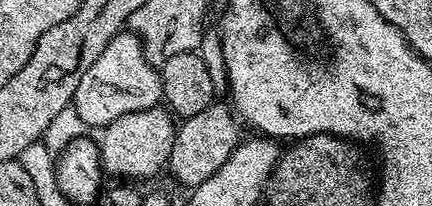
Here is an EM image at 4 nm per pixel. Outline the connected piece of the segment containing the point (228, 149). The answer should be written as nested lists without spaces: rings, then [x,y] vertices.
[[[220,104],[205,108],[205,112],[197,112],[197,116],[182,119],[175,132],[175,143],[169,163],[169,174],[176,178],[178,185],[183,188],[194,188],[213,176],[229,159],[241,141],[239,126],[235,118]]]

